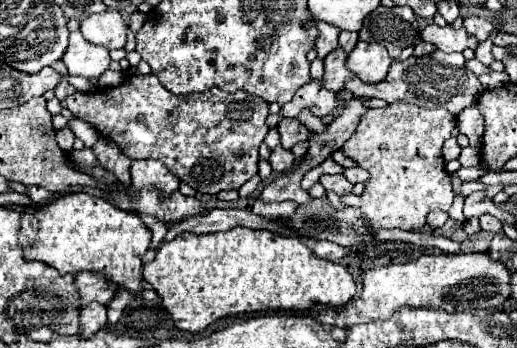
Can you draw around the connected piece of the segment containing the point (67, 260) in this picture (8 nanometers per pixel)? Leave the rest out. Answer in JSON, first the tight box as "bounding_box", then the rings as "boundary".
{"bounding_box":[19,194,151,292],"boundary":[[[63,194],[43,206],[29,206],[21,212],[19,246],[23,248],[25,260],[45,262],[57,268],[59,274],[77,274],[83,270],[103,272],[107,280],[119,288],[141,292],[141,268],[143,254],[151,242],[151,230],[145,228],[143,220],[135,212],[119,210],[103,198],[79,194]]]}

